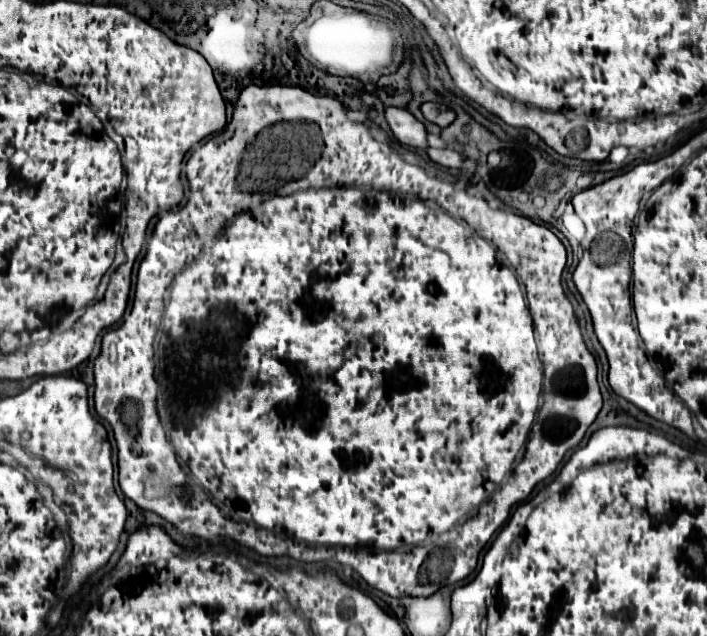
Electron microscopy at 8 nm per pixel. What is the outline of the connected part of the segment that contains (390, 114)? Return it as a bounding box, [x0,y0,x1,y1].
[385,108,427,150]

